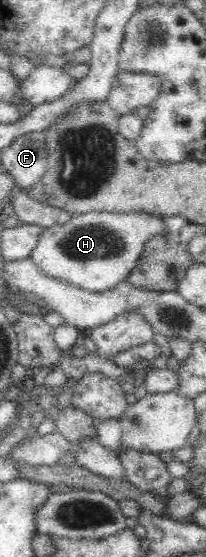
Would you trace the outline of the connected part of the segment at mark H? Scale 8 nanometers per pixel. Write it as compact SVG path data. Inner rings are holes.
M87 212L79 216L72 215L67 223L61 227L44 229L41 240L37 242L30 257L43 274L78 286L87 292L97 293L125 282L147 240L160 235L165 229L163 217L147 212Z

